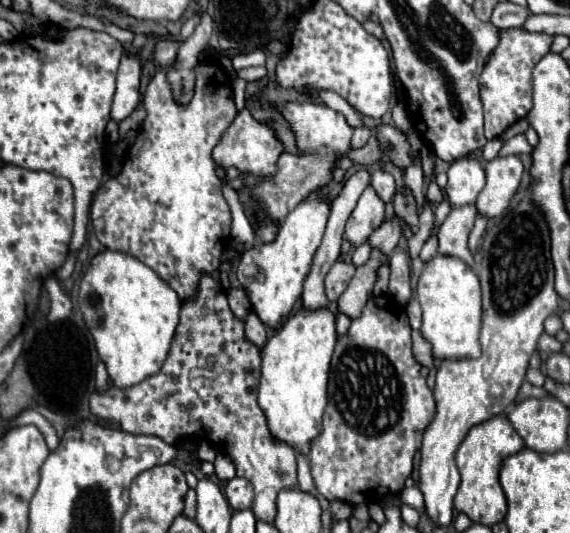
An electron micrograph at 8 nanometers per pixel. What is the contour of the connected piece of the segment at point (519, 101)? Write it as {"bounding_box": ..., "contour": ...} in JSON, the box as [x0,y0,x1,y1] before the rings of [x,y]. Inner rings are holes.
{"bounding_box":[480,28,552,138],"contour":[[[510,28],[500,32],[500,44],[488,58],[480,74],[480,96],[484,104],[484,128],[486,138],[498,138],[508,126],[526,118],[532,108],[532,68],[536,62],[550,52],[552,36],[524,32],[520,28]]]}

